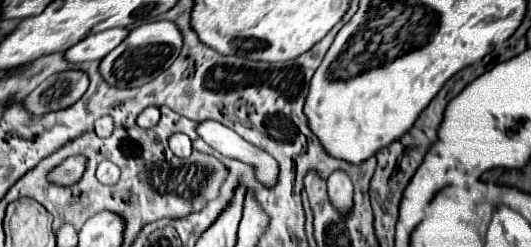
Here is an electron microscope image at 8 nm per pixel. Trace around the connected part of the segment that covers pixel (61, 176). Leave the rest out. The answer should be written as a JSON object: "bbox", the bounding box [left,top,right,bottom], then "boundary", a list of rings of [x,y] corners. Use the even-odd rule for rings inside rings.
{"bbox":[49,158,85,186],"boundary":[[[69,158],[49,174],[49,180],[61,186],[71,186],[81,178],[83,170],[85,170],[85,162],[77,162],[77,158]]]}

